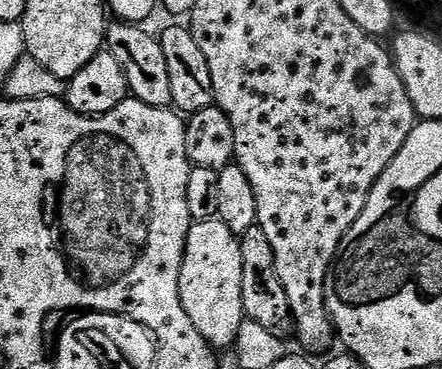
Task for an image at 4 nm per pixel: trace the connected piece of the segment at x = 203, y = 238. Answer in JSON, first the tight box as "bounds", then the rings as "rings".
{"bounds":[178,218,246,347],"rings":[[[219,218],[193,222],[184,249],[178,292],[182,300],[182,308],[186,308],[186,316],[190,316],[190,324],[198,328],[198,332],[207,340],[209,346],[235,347],[238,332],[246,321],[242,308],[242,248],[238,235],[230,232],[230,228],[226,228],[226,224],[222,224]]]}

